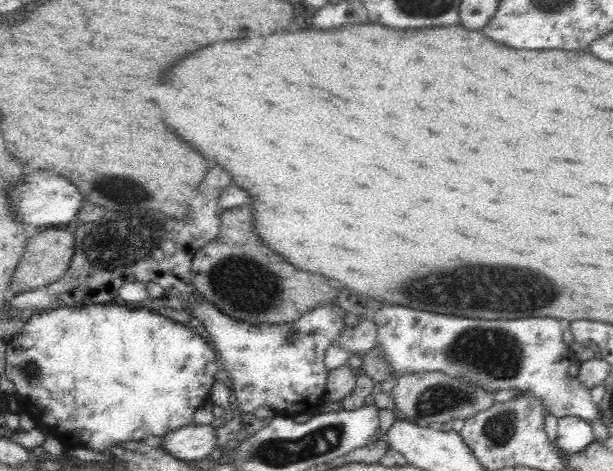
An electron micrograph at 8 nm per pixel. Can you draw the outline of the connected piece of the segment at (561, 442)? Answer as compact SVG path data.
M564 416L557 420L557 438L555 446L560 452L574 454L594 440L590 423L577 416Z

